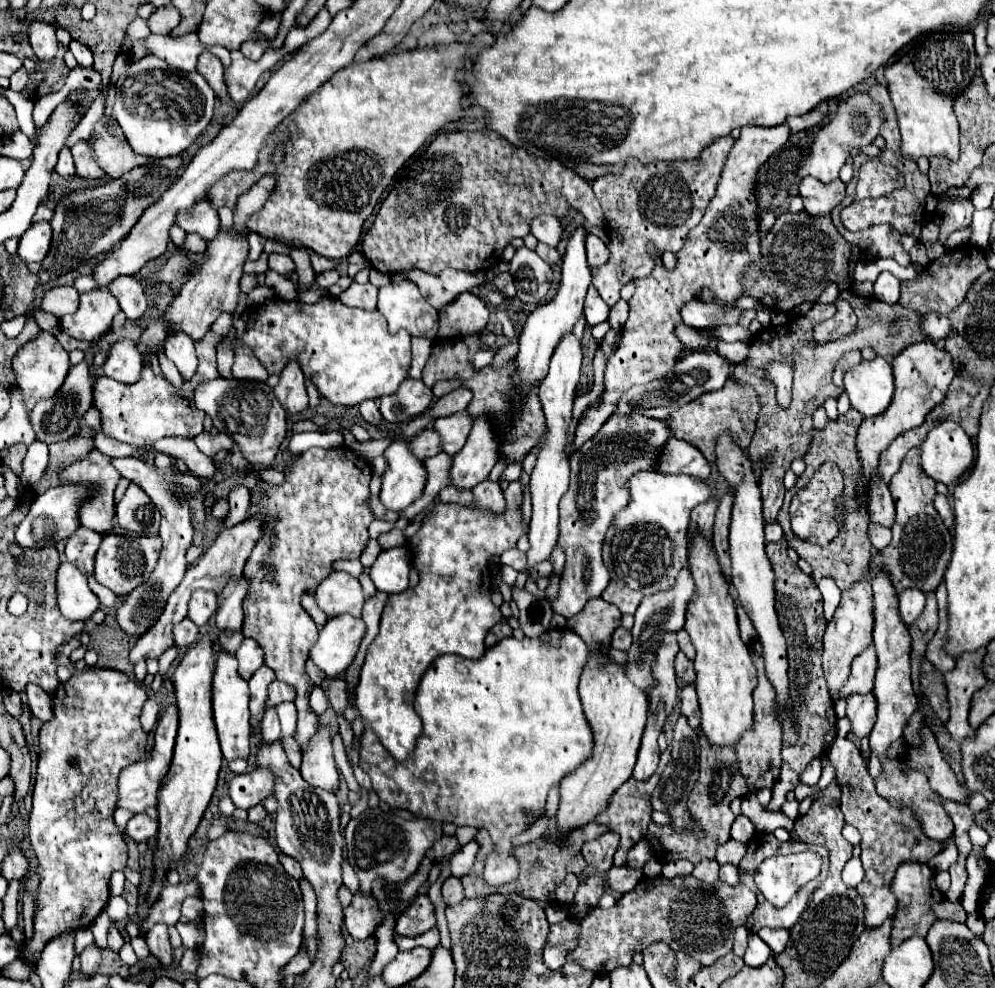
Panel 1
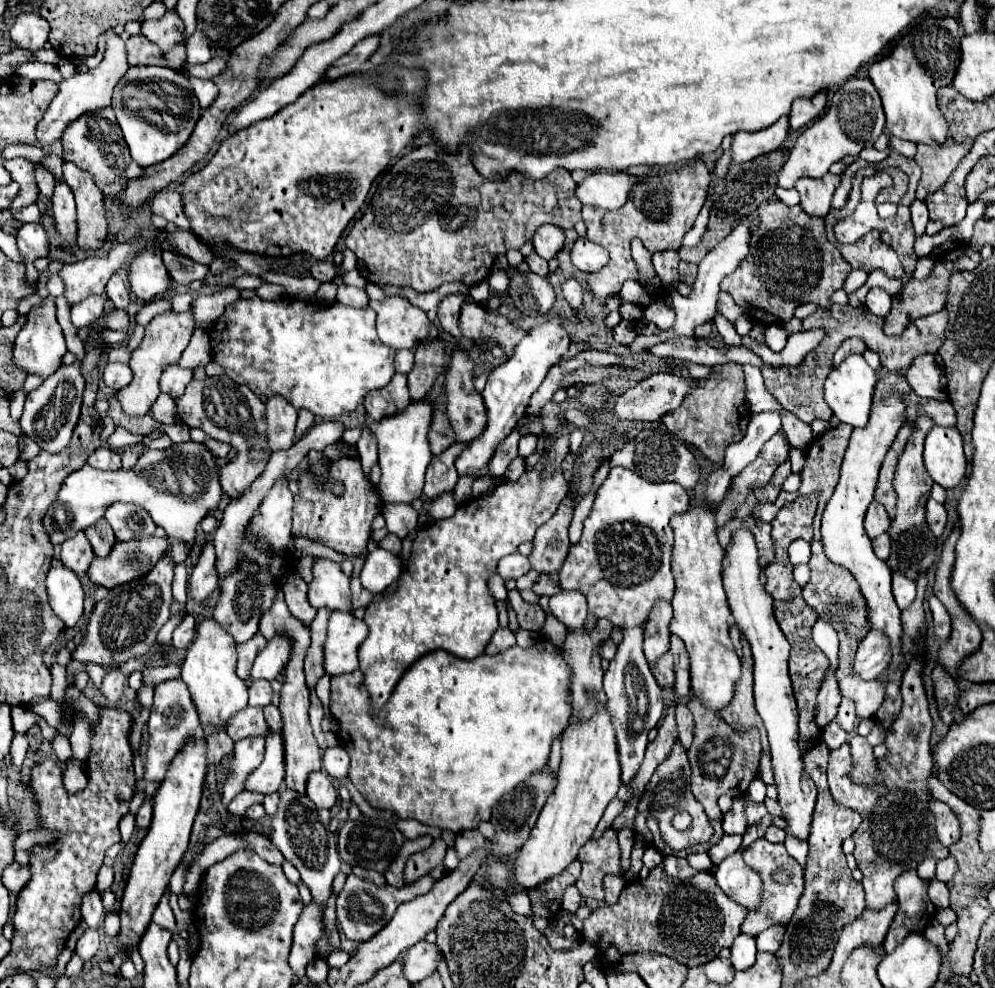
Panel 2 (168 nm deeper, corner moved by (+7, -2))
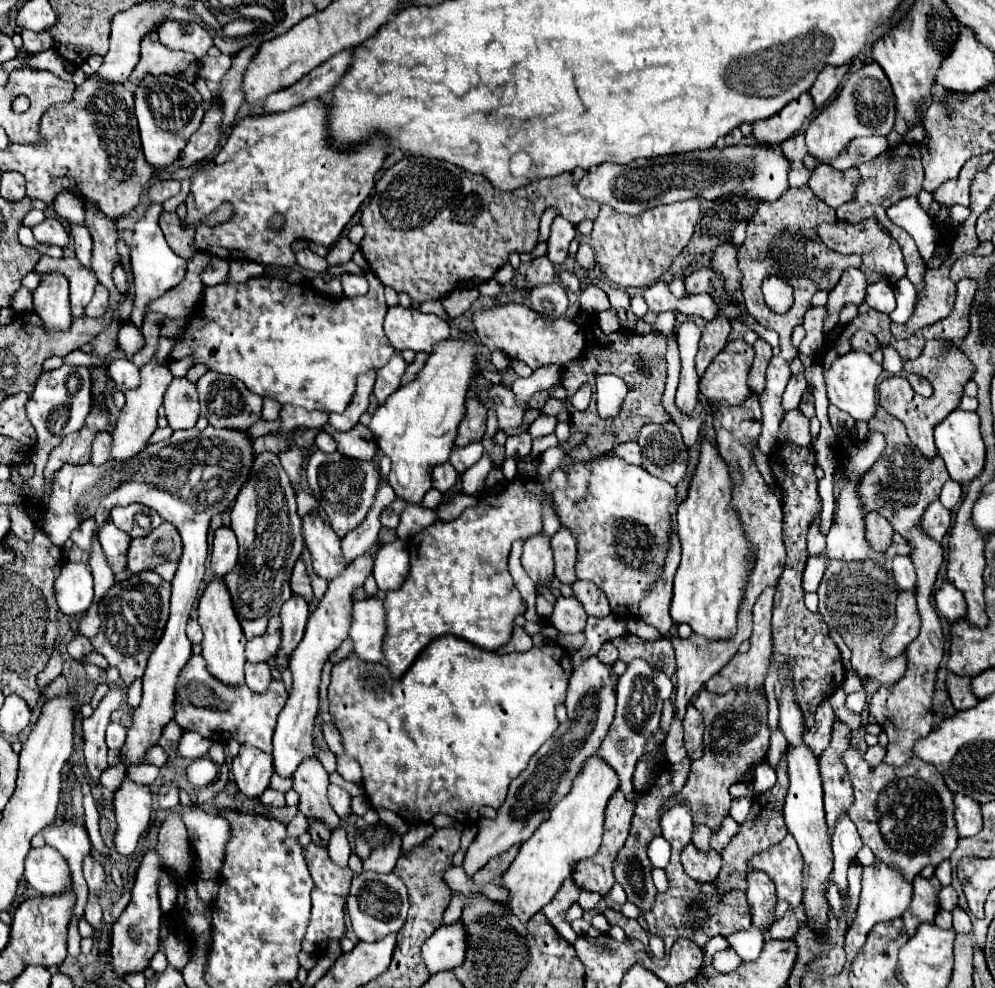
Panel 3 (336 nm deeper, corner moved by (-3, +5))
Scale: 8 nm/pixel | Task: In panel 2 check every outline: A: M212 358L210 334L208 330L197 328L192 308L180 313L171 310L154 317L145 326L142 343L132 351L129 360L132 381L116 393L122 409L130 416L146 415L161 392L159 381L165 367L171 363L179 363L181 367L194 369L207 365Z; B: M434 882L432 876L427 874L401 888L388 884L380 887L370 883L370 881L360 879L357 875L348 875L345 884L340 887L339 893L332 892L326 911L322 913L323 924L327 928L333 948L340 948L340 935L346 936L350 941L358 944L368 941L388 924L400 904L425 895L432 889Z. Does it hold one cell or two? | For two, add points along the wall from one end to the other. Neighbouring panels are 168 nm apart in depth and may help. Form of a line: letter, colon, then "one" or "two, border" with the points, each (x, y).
A: two, border (197, 328), (181, 353), (178, 362)
B: two, border (337, 893), (334, 911), (337, 916), (337, 929), (341, 934)

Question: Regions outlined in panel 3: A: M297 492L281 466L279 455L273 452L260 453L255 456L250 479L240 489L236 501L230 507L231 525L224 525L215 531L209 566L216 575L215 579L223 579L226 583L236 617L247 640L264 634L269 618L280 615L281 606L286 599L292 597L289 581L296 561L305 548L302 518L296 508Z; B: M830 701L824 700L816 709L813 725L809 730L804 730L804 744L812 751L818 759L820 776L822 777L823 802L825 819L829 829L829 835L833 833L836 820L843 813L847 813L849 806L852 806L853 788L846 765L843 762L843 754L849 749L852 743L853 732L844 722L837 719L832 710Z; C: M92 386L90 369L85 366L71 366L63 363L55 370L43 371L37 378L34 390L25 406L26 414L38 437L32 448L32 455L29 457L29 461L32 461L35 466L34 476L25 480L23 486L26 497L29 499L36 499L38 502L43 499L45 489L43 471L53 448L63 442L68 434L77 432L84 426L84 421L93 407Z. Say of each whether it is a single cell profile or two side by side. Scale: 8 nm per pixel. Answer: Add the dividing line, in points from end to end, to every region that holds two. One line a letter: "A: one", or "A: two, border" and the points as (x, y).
A: two, border (231, 525), (231, 530), (236, 538), (238, 553), (235, 564), (223, 578)
B: two, border (836, 718), (831, 727), (830, 740), (827, 747), (819, 755), (818, 759)
C: one

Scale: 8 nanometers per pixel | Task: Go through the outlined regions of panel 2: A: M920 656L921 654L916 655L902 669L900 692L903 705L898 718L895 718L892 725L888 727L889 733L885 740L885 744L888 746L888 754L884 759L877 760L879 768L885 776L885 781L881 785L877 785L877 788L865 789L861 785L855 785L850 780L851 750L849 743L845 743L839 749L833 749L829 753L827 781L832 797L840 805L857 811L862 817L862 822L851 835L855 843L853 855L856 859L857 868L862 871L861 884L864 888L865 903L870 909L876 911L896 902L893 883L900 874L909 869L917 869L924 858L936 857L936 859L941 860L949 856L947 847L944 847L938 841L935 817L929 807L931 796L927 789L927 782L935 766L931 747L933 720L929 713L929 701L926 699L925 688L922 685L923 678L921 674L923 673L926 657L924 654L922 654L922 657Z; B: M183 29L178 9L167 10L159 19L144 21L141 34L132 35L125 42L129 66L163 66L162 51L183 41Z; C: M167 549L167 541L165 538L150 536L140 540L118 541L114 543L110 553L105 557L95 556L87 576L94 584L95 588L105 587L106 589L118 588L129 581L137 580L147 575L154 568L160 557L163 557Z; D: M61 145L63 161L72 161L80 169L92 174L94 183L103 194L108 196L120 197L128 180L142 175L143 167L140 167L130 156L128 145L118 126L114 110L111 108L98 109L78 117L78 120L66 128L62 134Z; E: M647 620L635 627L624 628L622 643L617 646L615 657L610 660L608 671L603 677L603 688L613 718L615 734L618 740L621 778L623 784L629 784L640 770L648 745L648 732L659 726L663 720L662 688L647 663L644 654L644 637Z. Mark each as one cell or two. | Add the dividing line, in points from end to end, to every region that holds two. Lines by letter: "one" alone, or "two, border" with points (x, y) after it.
A: one
B: two, border (141, 34), (151, 40), (161, 51)
C: one
D: one
E: one

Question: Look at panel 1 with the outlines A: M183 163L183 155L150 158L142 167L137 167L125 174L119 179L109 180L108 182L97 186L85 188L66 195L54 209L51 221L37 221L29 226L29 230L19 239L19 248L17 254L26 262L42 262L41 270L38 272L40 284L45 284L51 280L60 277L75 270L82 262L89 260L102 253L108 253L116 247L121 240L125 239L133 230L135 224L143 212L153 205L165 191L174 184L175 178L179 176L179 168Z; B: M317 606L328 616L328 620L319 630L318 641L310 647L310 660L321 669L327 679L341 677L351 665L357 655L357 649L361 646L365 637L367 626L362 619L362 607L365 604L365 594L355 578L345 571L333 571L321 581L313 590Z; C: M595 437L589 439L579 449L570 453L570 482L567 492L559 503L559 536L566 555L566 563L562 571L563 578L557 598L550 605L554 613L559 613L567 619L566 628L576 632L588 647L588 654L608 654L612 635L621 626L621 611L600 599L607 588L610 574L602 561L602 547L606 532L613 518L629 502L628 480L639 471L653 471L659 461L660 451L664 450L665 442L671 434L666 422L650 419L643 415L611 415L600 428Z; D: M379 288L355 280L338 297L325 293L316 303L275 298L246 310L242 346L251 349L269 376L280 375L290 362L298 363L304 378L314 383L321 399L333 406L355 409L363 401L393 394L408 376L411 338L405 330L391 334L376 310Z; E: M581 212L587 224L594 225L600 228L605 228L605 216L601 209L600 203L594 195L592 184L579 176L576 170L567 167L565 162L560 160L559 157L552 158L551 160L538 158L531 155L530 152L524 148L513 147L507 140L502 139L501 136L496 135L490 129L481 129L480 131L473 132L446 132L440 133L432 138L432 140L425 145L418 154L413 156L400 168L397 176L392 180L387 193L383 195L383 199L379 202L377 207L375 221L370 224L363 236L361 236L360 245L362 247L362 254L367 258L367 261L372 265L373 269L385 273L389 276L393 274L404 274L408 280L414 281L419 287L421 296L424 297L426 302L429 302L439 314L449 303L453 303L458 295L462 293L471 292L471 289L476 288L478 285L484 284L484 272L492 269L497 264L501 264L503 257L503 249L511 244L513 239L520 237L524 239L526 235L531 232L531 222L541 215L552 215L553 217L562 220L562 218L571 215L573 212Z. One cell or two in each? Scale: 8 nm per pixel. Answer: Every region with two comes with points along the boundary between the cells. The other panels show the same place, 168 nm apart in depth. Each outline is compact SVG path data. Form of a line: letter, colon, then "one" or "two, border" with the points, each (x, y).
A: two, border (48, 221), (51, 228), (51, 242), (42, 261)
B: two, border (328, 618), (344, 613), (361, 618)
C: two, border (599, 598), (592, 598), (579, 612), (567, 620)
D: two, border (338, 297), (348, 306), (375, 310)
E: two, border (483, 272), (447, 268), (439, 274), (418, 269), (403, 273)

